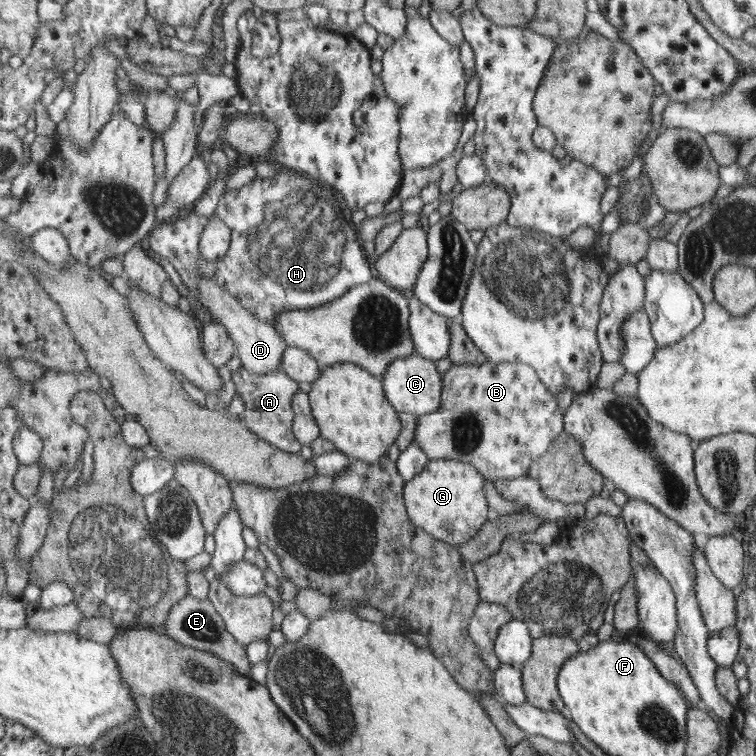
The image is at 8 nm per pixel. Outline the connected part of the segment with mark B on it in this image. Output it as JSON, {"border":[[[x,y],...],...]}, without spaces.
{"border":[[[488,360],[481,365],[454,365],[444,375],[440,409],[417,418],[413,442],[419,444],[431,461],[451,459],[471,463],[489,480],[519,478],[529,474],[530,466],[547,453],[559,435],[565,433],[564,418],[557,397],[530,365]]]}

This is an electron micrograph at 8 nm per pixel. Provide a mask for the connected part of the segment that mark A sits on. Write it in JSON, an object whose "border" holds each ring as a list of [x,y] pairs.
{"border":[[[242,366],[232,374],[232,380],[237,385],[238,393],[244,398],[246,412],[243,418],[254,434],[285,452],[300,453],[302,443],[294,434],[294,418],[297,414],[292,405],[293,395],[299,392],[299,384],[284,371],[255,374]]]}

